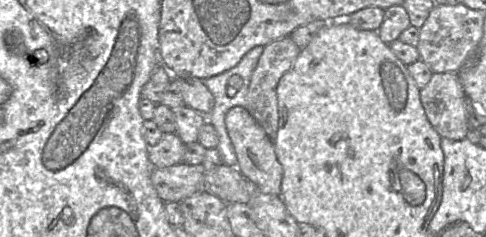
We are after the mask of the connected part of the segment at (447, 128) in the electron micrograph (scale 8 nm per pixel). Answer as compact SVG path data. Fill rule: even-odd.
M433 73L427 85L420 90L420 100L429 122L441 137L451 140L463 140L466 137L470 101L464 93L458 73Z

